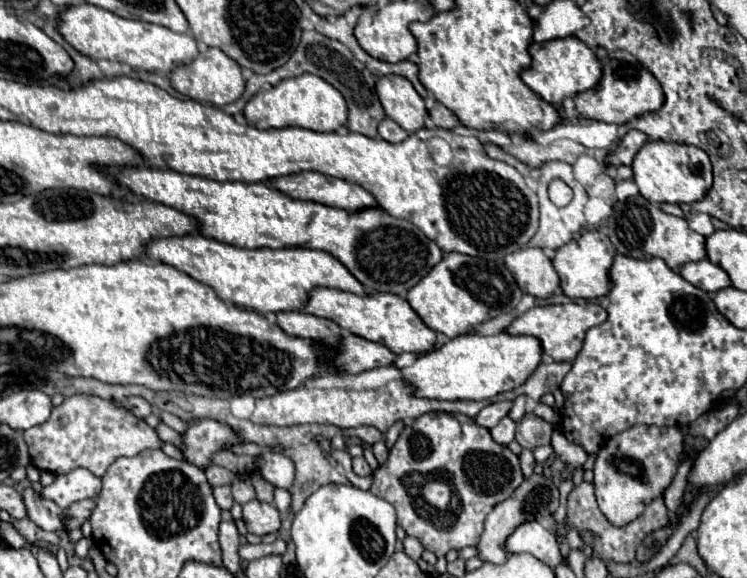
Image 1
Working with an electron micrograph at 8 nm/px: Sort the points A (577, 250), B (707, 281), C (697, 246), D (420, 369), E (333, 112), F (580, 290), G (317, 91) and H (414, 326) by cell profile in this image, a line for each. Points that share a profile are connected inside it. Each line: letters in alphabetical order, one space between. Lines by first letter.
A F
B
C
D
E G
H

